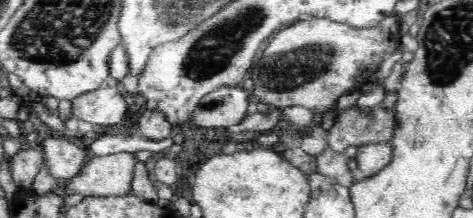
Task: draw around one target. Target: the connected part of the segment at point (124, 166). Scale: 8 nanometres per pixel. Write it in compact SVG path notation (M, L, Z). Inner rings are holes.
M118 153L108 156L107 154L88 154L80 165L80 168L68 178L57 179L58 186L50 188L47 194L55 198L64 196L90 196L90 195L115 195L124 194L130 189L132 172L136 158L133 154Z

